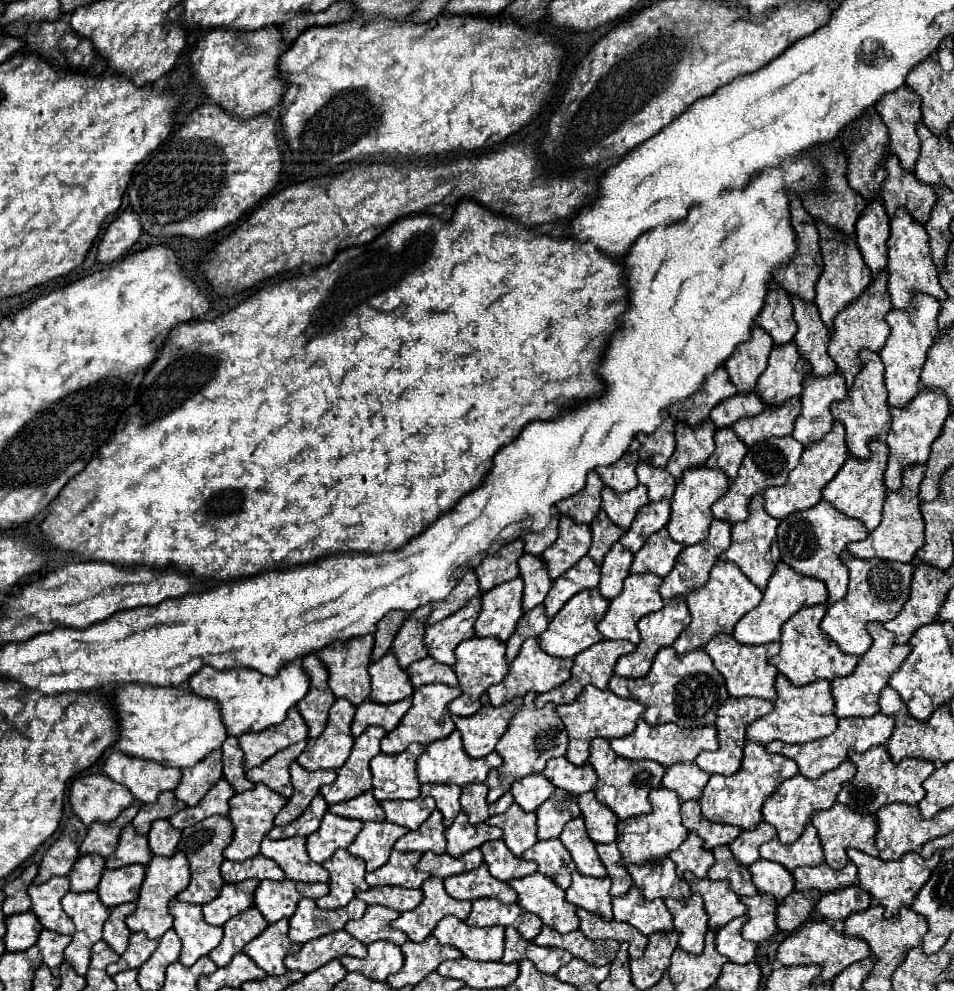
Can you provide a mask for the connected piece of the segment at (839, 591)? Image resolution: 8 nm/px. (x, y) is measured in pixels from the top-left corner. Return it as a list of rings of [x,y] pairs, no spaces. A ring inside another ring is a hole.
[[[820,501],[818,505],[790,513],[778,525],[778,547],[782,551],[782,561],[802,575],[820,579],[828,587],[828,605],[842,599],[848,591],[848,569],[840,563],[840,553],[852,541],[866,539],[866,529],[856,519],[846,519],[830,503]]]

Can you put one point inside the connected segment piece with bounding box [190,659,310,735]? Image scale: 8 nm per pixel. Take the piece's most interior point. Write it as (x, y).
(250, 701)

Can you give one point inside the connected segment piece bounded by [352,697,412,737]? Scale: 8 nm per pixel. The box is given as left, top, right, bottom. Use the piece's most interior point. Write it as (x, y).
(388, 716)

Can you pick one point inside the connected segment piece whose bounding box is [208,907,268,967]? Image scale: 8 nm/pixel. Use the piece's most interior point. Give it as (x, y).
(245, 926)

